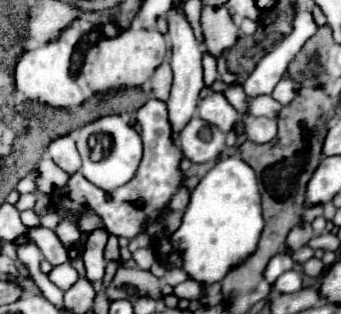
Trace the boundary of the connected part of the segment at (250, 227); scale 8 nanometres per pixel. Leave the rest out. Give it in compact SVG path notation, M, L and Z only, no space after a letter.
M229 156L219 160L193 188L189 208L171 242L183 254L183 270L201 284L213 284L221 282L233 266L255 252L261 230L263 216L257 176L245 160Z

